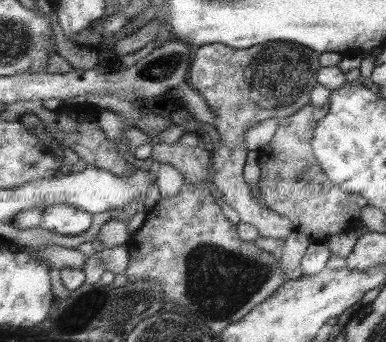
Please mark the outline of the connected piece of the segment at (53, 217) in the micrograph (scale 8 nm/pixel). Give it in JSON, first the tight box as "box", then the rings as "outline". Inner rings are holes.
{"box":[39,204,91,236],"outline":[[[51,204],[43,209],[39,227],[61,236],[75,236],[85,232],[91,222],[91,214],[69,204]]]}

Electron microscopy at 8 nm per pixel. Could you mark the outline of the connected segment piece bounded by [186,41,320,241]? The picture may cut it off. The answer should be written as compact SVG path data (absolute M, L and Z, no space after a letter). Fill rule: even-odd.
M265 41L239 50L223 44L195 48L186 84L205 100L213 116L213 128L219 134L219 144L209 150L212 183L221 193L223 203L237 212L239 222L253 225L259 237L283 241L293 228L291 221L261 208L250 196L250 188L242 176L248 152L244 146L244 133L257 122L267 118L288 118L307 105L319 67L316 52L291 41Z

